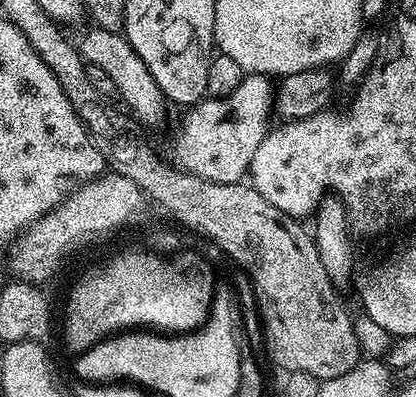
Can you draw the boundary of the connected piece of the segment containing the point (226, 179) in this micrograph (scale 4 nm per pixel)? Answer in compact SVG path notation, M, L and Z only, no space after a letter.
M249 73L242 79L242 83L238 83L235 91L230 91L230 95L225 97L208 97L196 104L193 104L191 108L187 110L188 113L180 121L180 126L176 129L176 138L172 141L172 157L171 160L175 162L180 169L187 173L193 173L196 176L200 176L204 180L210 180L214 184L234 184L236 182L243 182L245 178L249 176L252 160L254 159L254 151L258 151L258 143L262 143L262 139L268 134L270 128L270 122L268 122L268 116L271 118L274 113L274 81L271 77L263 77L261 73Z

